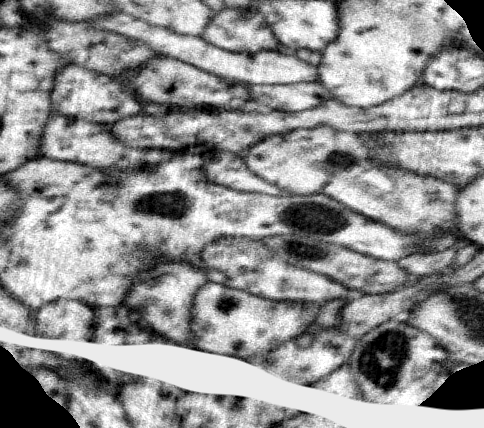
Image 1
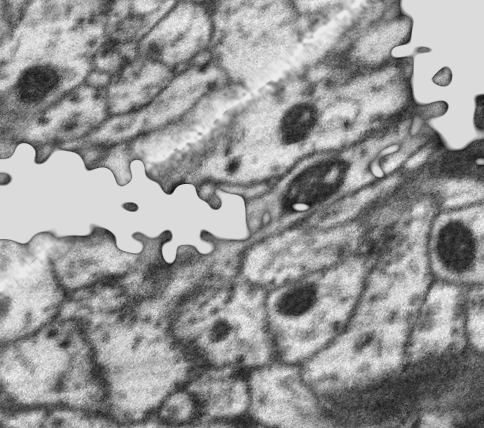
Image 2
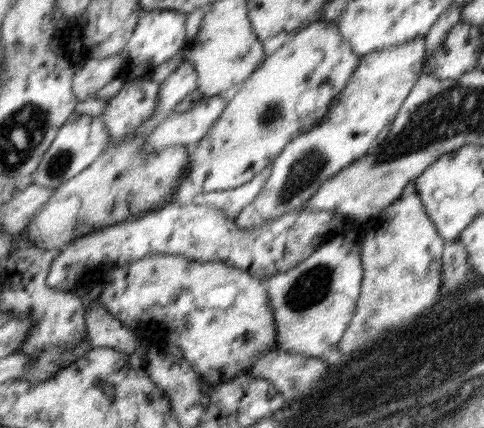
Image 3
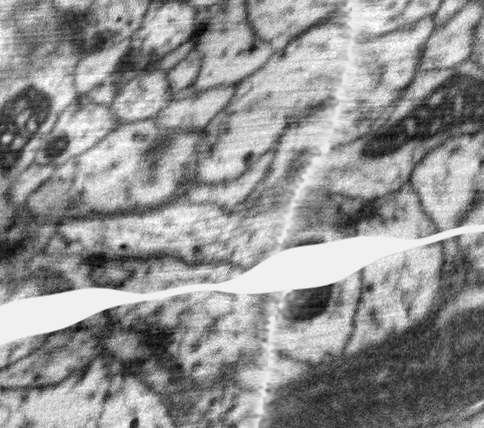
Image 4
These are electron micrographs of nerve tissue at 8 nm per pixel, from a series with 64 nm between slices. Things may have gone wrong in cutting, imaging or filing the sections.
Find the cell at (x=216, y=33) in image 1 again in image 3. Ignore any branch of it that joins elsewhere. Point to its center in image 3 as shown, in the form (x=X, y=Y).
(x=136, y=102)

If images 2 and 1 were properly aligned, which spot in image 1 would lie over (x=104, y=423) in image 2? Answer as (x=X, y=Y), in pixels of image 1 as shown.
(x=0, y=279)

